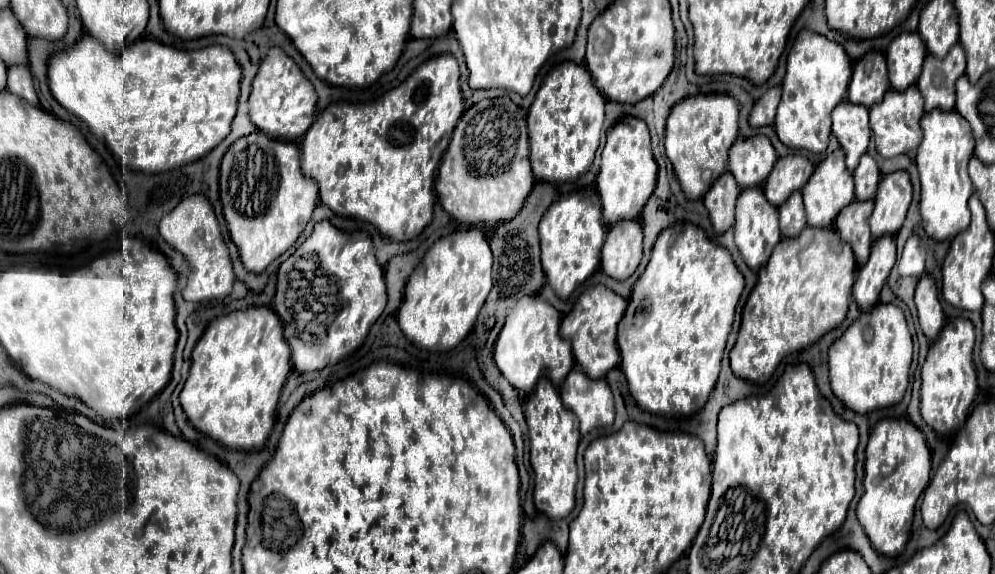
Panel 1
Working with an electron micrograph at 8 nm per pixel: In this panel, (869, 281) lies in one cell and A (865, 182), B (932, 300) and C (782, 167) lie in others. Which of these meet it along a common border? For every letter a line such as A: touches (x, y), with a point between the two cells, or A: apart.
A: apart
B: apart
C: apart

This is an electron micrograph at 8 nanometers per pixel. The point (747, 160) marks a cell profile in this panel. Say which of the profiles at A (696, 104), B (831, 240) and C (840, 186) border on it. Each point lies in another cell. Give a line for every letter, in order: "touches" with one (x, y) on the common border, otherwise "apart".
A: touches (729, 153)
B: apart
C: apart

